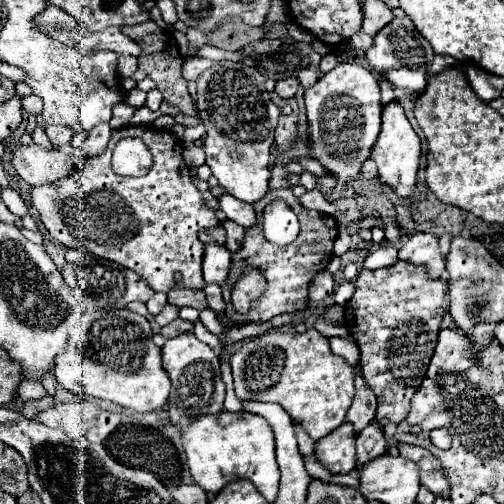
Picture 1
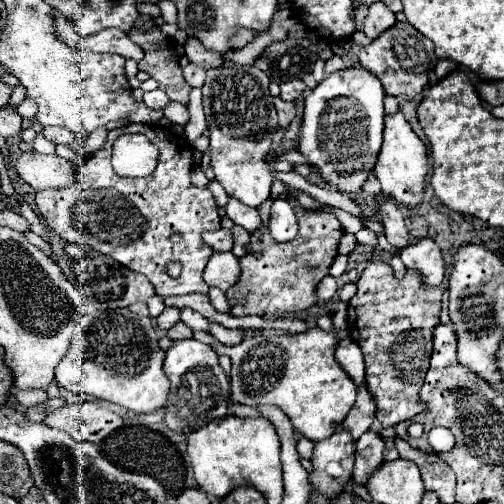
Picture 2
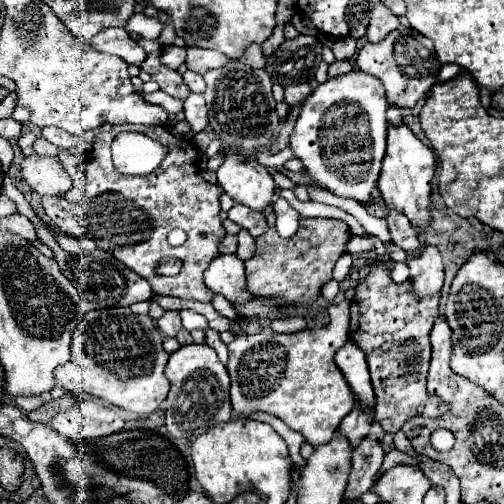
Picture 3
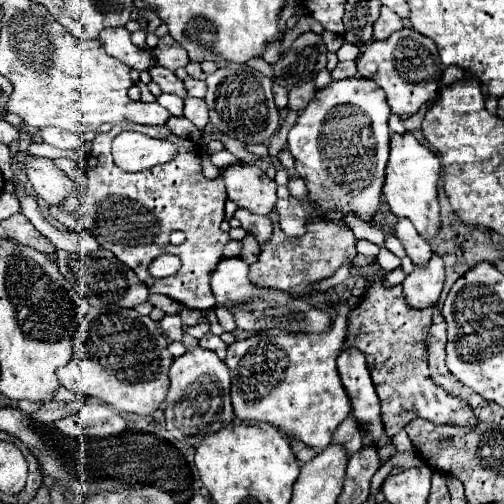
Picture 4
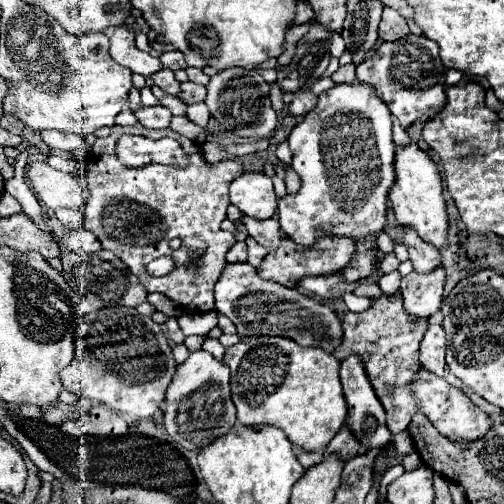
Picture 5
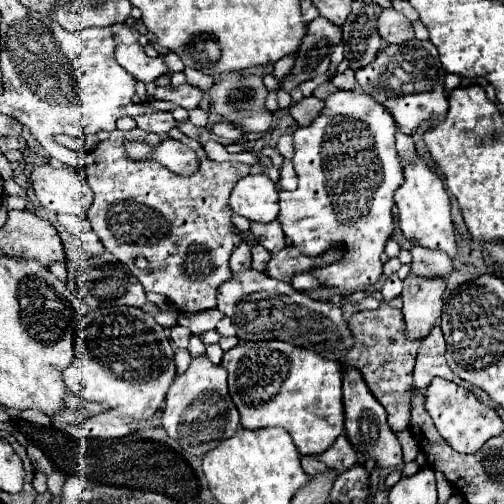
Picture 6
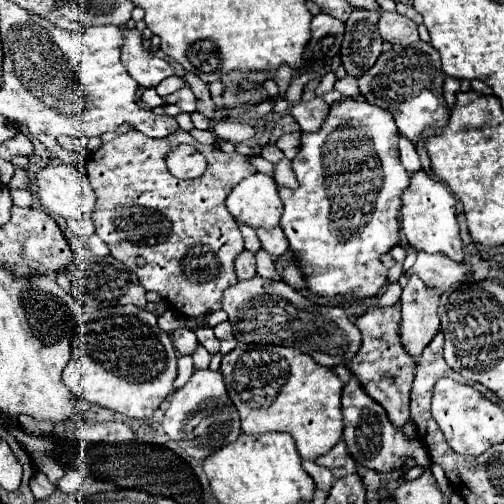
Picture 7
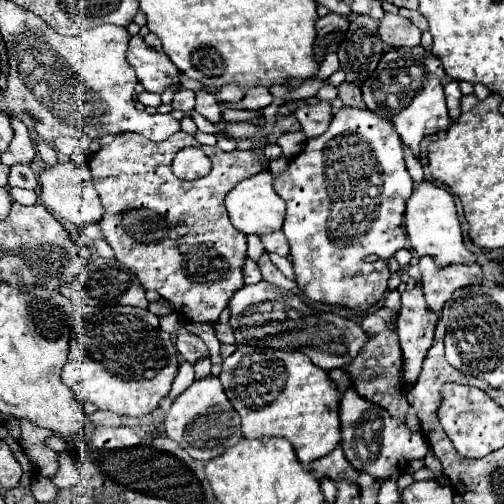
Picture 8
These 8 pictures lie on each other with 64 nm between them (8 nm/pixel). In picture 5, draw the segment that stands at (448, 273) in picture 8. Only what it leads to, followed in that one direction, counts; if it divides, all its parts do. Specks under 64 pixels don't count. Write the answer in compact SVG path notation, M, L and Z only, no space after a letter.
M404 226L402 230L404 230L404 246L408 248L416 272L430 272L432 268L436 268L436 264L442 264L442 256L432 244L420 240L420 236L410 226Z

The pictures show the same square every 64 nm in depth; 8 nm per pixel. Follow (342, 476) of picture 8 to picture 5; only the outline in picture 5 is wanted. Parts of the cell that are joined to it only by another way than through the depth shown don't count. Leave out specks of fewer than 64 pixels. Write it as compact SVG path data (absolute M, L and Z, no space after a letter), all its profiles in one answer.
M344 424L338 430L338 434L332 438L332 442L328 444L324 454L336 452L336 454L340 454L340 458L344 462L348 462L354 454L358 454L358 450L360 450L360 442L356 442L356 436L352 434L352 430L348 430L348 424Z

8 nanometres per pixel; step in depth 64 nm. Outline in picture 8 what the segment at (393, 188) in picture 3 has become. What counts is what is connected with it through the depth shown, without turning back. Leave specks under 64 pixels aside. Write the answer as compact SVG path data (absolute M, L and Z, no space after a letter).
M428 180L416 182L414 184L414 192L406 202L406 212L404 212L404 220L406 220L406 234L410 238L410 246L418 252L418 256L432 256L436 260L436 264L444 266L444 264L472 264L476 262L476 258L466 250L464 242L462 242L462 234L460 234L460 222L456 216L456 208L454 208L454 198L448 190L434 186Z

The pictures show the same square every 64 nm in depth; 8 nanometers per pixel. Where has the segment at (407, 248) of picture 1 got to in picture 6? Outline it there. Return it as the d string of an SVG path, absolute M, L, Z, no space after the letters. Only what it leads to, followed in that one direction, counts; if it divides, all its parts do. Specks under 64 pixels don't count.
M408 274L404 278L404 320L406 320L406 334L408 338L424 338L436 318L442 314L442 294L444 294L444 278L424 278L416 274Z

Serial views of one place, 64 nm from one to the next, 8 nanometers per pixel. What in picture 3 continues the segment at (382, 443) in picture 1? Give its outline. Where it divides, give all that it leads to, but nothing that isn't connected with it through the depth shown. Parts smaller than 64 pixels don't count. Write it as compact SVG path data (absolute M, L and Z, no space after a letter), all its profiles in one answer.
M366 436L352 452L352 472L350 472L344 498L354 500L354 498L360 498L364 492L368 492L382 466L382 460L384 460L382 444Z

